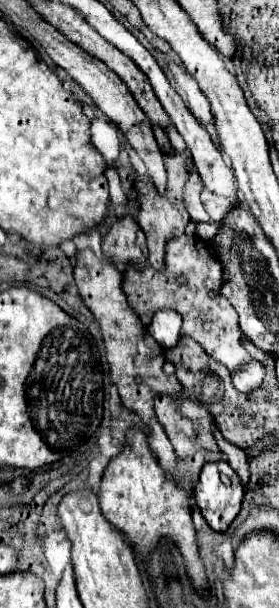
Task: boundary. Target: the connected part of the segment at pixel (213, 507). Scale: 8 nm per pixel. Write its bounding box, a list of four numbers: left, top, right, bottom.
[195,461,243,533]

